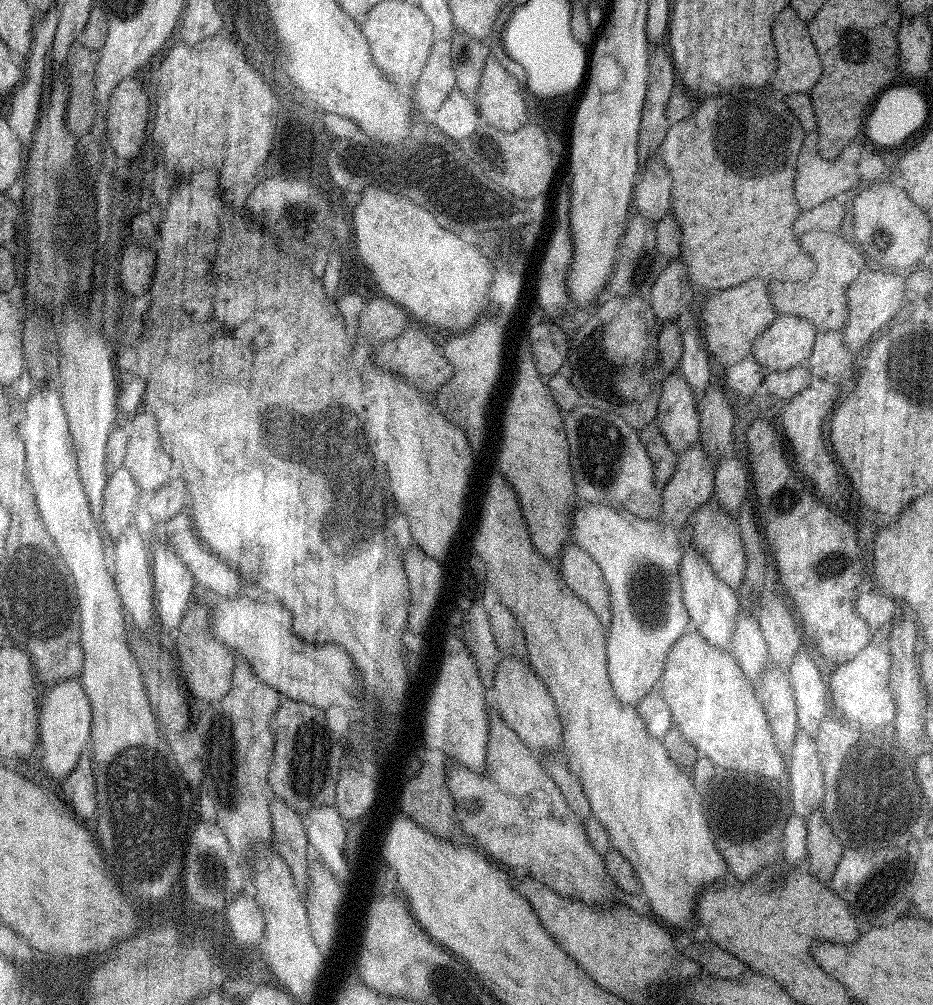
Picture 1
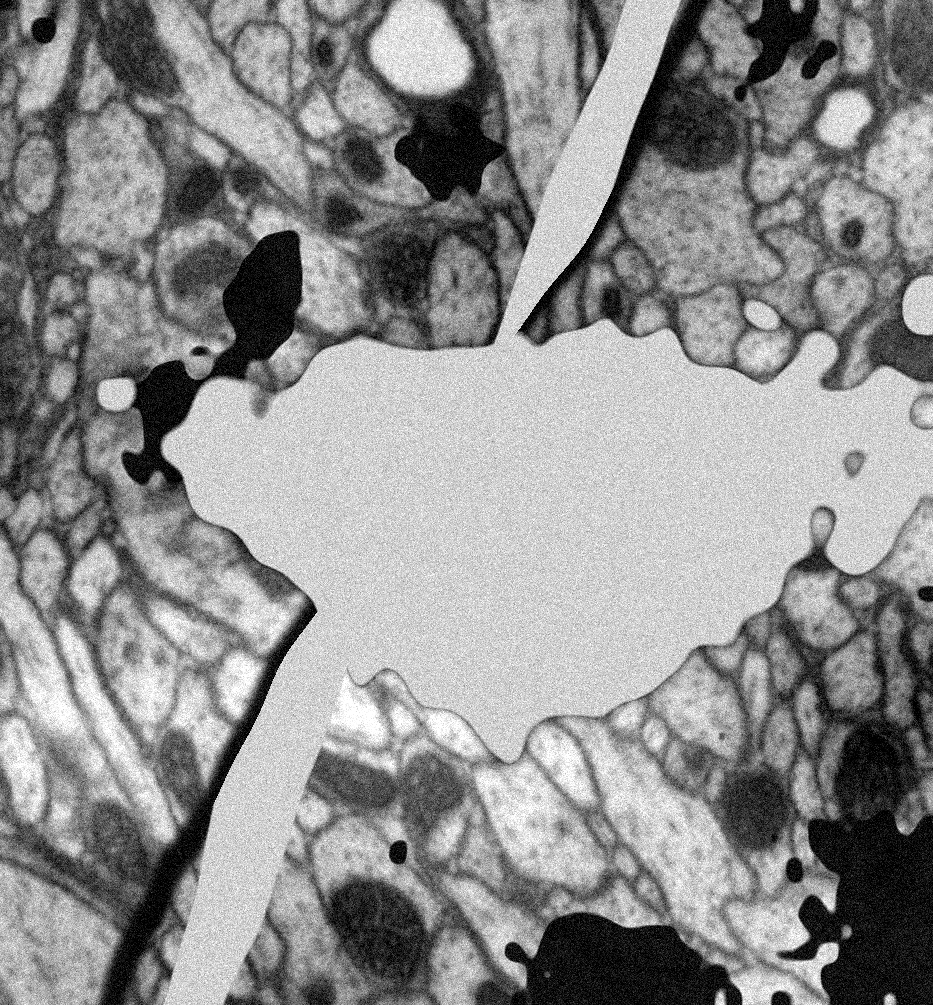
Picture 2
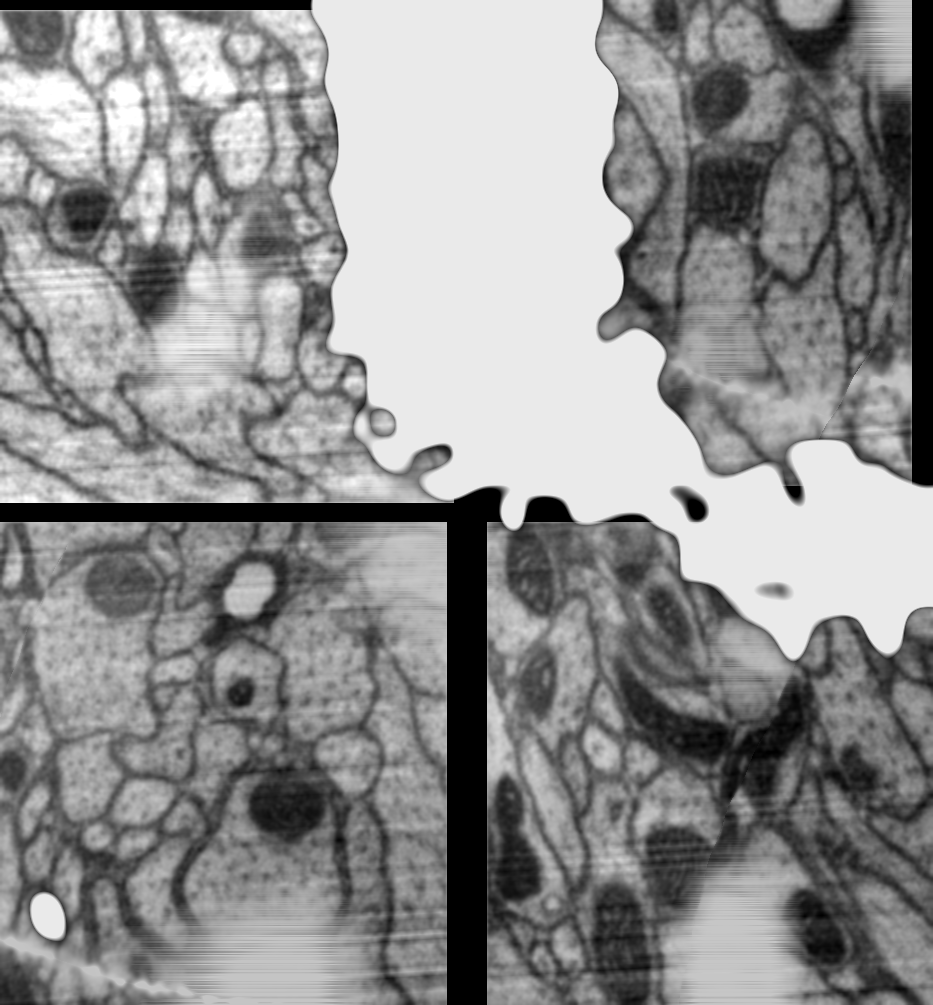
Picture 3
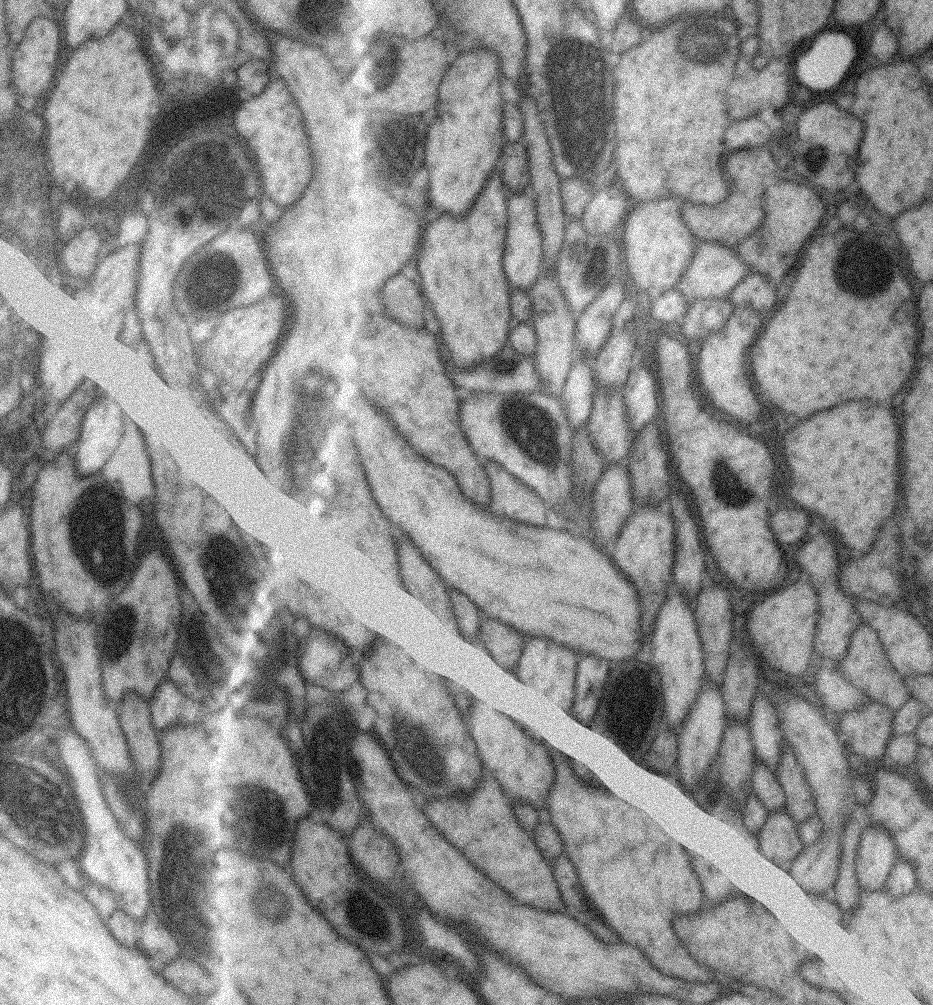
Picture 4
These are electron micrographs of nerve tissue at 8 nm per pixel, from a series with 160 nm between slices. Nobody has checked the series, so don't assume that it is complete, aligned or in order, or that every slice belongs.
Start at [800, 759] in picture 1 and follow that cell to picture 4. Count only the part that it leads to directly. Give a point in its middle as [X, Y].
[766, 785]

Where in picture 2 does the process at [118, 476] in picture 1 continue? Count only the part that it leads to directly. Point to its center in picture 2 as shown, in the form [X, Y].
[45, 561]

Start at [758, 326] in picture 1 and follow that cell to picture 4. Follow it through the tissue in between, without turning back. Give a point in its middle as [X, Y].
[658, 247]

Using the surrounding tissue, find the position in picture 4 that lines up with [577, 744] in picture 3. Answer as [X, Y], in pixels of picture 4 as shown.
[149, 726]

